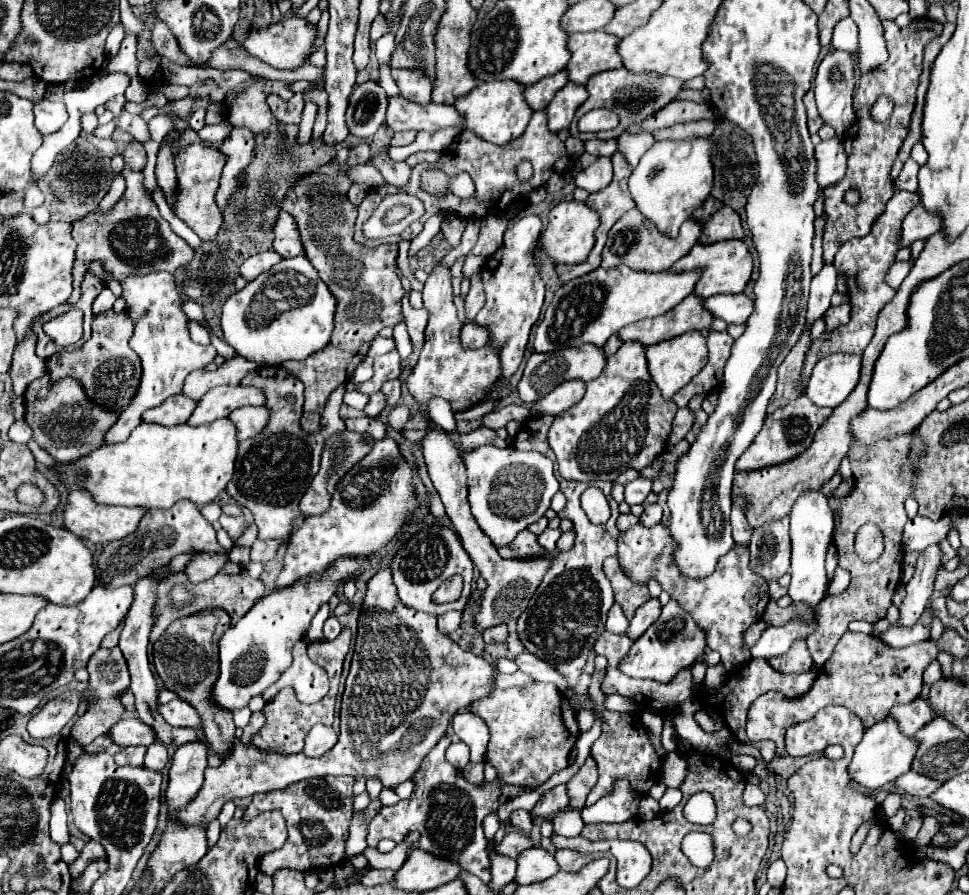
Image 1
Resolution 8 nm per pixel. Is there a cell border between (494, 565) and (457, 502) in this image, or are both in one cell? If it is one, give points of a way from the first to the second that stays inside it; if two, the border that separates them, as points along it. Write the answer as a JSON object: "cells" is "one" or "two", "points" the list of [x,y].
{"cells":"one","points":[[489,565],[458,518]]}

